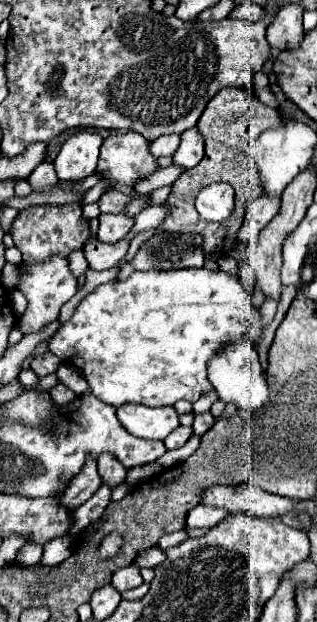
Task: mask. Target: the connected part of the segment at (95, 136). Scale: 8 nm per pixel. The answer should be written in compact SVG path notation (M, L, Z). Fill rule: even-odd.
M76 132L54 158L54 170L62 182L76 182L96 172L102 136L98 132Z

